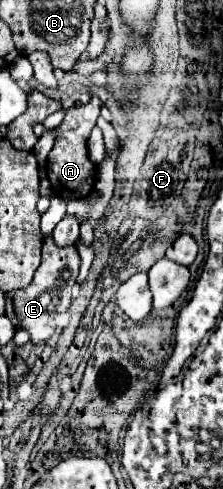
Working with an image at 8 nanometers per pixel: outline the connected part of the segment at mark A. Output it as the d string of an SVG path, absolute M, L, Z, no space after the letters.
M91 96L87 104L75 104L73 108L69 108L63 122L57 128L53 128L55 144L47 160L47 178L53 186L53 194L59 198L65 198L65 200L85 198L93 190L95 166L87 156L87 138L99 118L99 110L101 110L101 100L97 96Z

